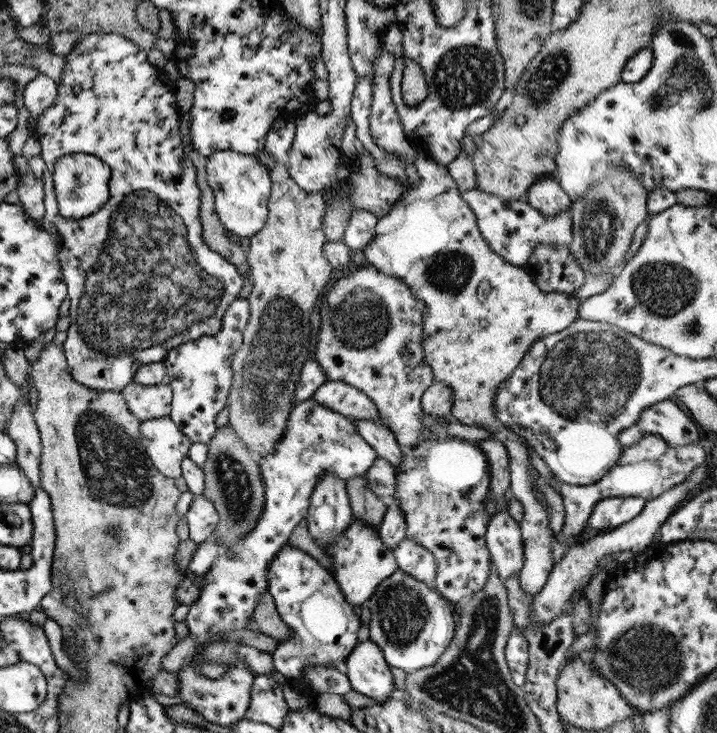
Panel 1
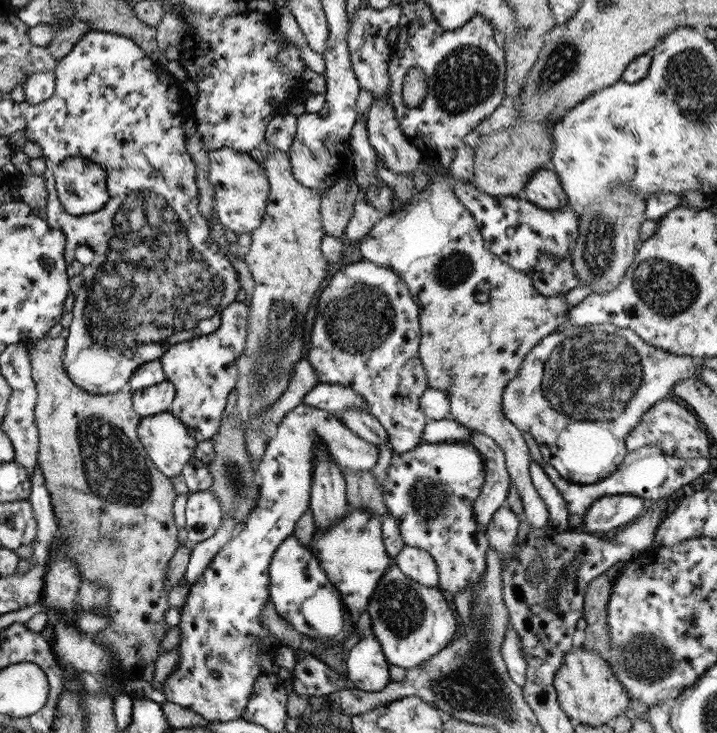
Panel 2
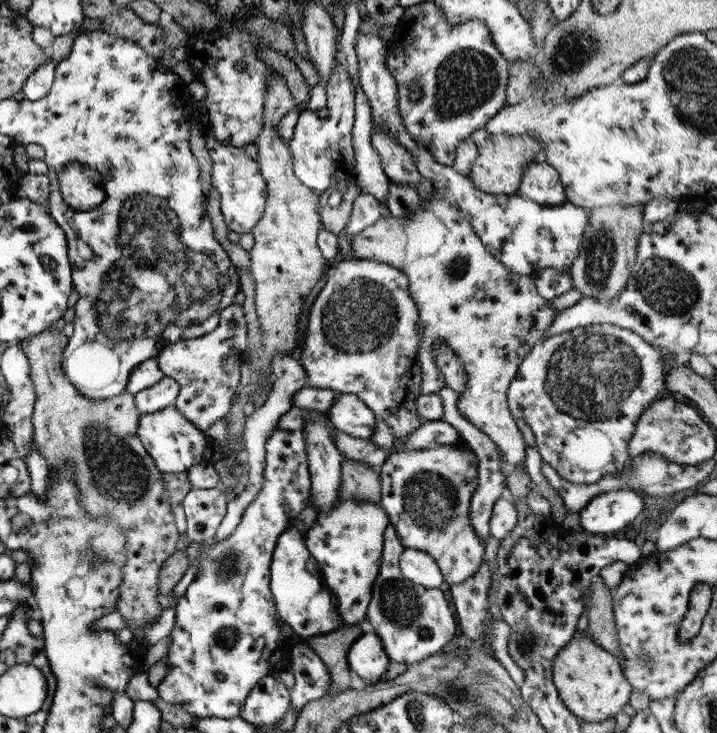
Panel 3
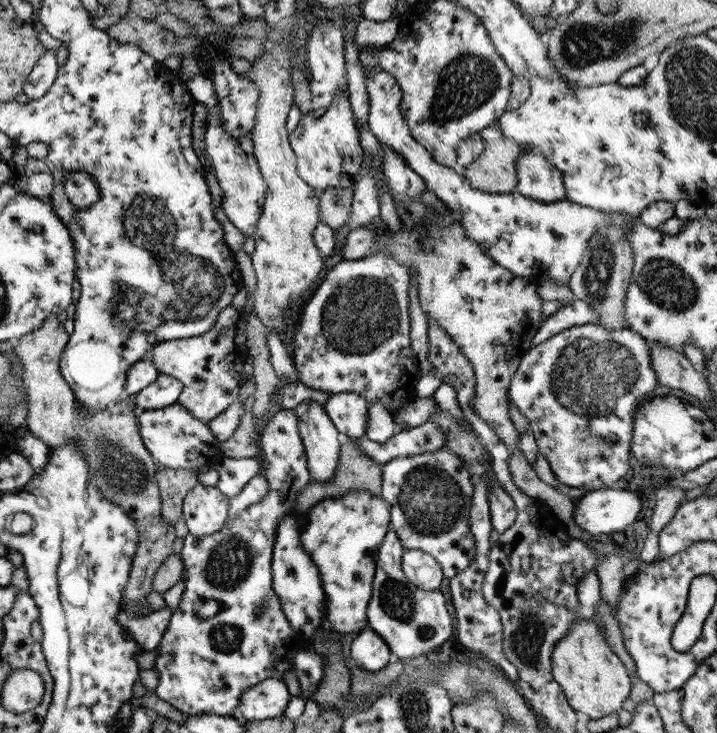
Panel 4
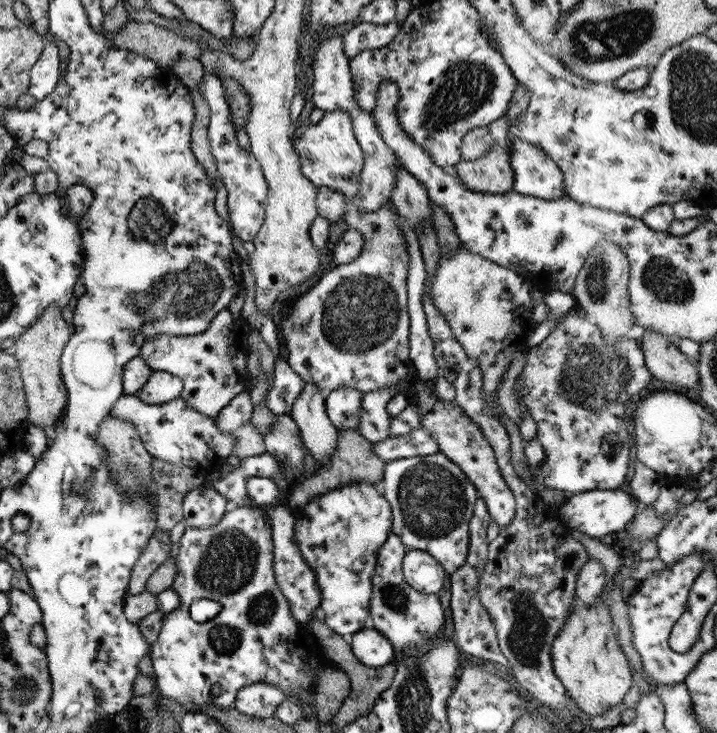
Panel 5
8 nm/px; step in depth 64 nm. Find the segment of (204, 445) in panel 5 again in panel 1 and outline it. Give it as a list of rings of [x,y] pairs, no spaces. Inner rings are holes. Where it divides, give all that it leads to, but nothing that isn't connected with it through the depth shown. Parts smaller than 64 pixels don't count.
[[[162,417],[154,420],[147,420],[139,426],[139,436],[146,454],[152,462],[153,468],[156,468],[161,474],[174,479],[180,476],[181,459],[187,456],[191,442],[187,436],[183,436],[177,429],[177,426],[168,417]]]

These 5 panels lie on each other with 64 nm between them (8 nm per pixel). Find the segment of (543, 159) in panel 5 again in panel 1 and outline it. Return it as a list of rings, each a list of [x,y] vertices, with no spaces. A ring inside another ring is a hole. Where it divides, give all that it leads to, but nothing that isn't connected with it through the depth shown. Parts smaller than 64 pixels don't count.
[[[553,175],[541,176],[533,182],[527,188],[524,199],[545,218],[551,218],[570,207],[570,198],[561,190]]]

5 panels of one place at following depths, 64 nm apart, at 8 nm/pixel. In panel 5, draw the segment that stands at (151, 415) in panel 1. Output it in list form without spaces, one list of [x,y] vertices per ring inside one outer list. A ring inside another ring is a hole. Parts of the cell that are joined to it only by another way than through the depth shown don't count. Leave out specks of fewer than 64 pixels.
[[[152,371],[136,396],[143,404],[163,404],[180,396],[182,382],[169,372]]]

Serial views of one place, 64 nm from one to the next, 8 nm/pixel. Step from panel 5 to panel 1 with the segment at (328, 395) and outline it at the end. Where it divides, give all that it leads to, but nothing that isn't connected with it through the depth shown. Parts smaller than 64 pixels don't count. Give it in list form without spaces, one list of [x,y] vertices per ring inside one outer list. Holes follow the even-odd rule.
[[[351,419],[351,422],[354,424],[359,436],[373,448],[376,458],[387,460],[389,466],[392,466],[392,468],[397,468],[401,464],[403,452],[399,449],[393,433],[385,427],[366,421],[355,421]]]

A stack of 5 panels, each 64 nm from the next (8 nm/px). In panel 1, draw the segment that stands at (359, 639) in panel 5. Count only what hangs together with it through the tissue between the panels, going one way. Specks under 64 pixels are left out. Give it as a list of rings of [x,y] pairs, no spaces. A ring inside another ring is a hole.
[[[370,639],[359,642],[344,660],[351,690],[371,698],[375,705],[392,698],[394,682],[381,649]]]

